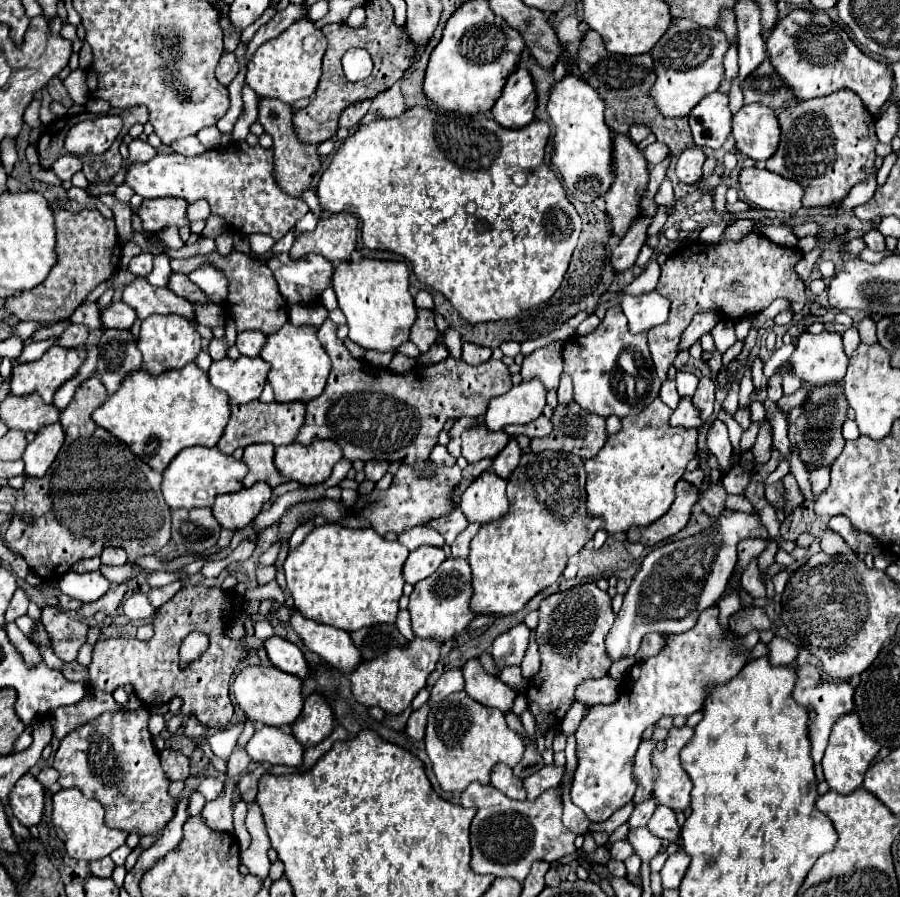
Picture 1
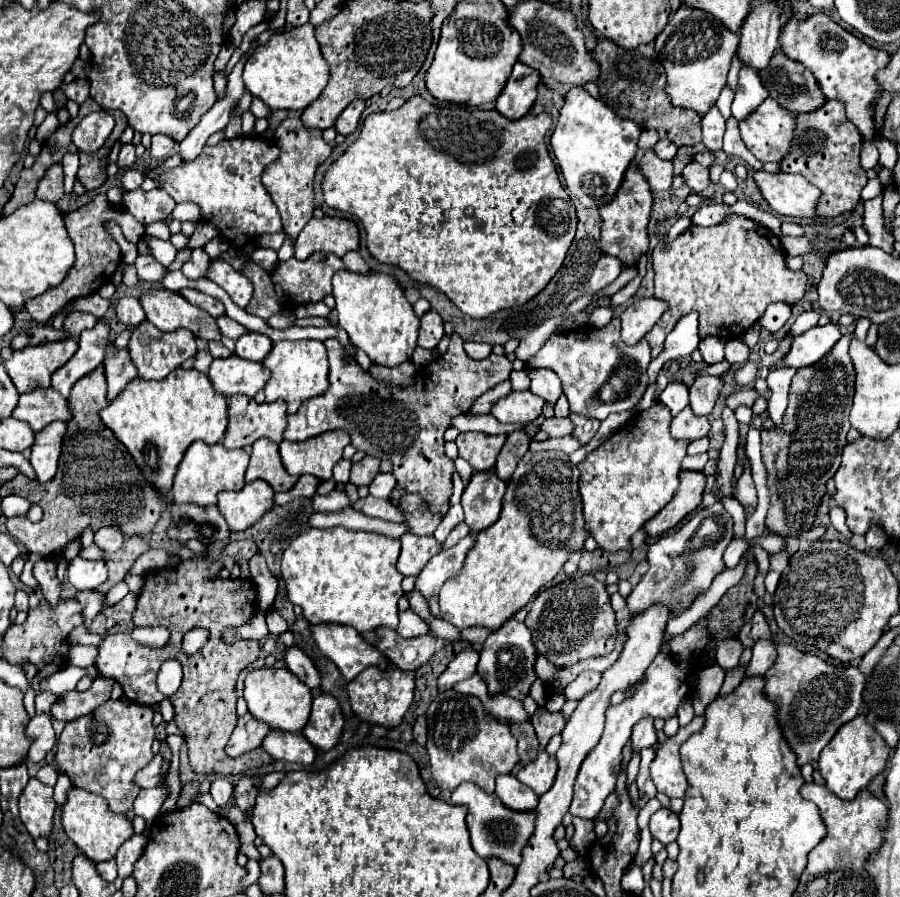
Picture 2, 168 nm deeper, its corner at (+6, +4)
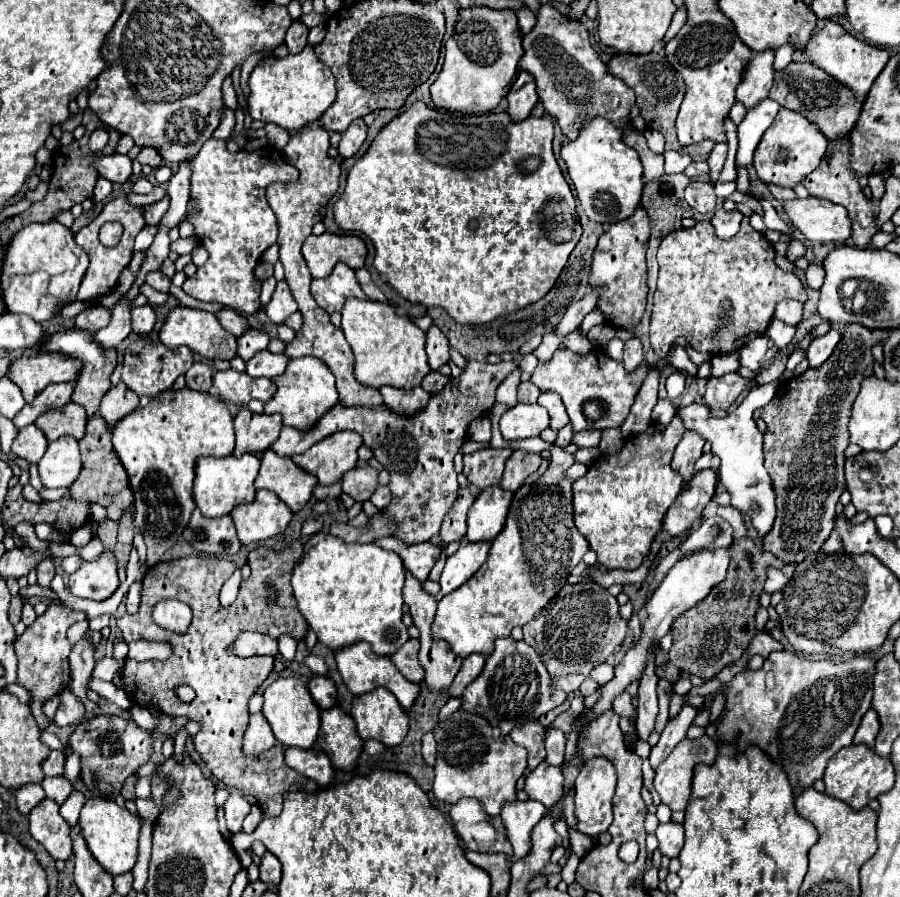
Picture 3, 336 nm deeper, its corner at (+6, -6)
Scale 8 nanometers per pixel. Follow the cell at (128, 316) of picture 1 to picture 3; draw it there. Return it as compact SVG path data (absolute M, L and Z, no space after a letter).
M143 305L143 307L135 307L131 311L131 327L137 335L145 335L153 329L155 325L155 313L151 309L151 305Z

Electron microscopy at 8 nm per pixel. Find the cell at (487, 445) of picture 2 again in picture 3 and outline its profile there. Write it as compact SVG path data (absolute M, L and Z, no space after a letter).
M485 447L475 453L463 455L463 463L465 463L463 473L477 489L499 485L505 461L511 453L513 453L511 449Z

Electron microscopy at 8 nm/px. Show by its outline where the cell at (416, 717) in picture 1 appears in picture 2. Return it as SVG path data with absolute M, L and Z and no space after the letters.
M417 717L415 725L413 725L413 737L419 745L425 747L425 743L427 743L427 719L425 717Z

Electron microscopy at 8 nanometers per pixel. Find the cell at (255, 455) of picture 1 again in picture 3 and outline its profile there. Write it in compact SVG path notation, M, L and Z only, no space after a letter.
M267 449L261 457L261 469L255 479L255 489L269 489L277 493L291 511L301 511L311 499L311 491L317 485L313 475L299 471L289 457L279 457L273 449Z

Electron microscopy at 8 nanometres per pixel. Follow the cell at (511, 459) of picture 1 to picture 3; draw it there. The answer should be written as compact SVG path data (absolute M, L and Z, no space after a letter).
M513 451L513 455L507 459L501 487L505 491L517 491L517 487L539 469L541 465L541 455L539 453L529 453L529 451Z

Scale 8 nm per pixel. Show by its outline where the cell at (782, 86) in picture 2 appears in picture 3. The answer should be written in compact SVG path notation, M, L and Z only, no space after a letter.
M793 61L785 69L775 71L775 81L769 97L775 99L781 107L801 113L807 121L815 123L821 129L821 133L825 133L829 139L847 135L855 127L861 109L861 105L853 99L853 95L849 95L849 91L841 87L841 83L833 83L833 79L825 75L825 71L811 67L811 63L807 61L805 63Z

